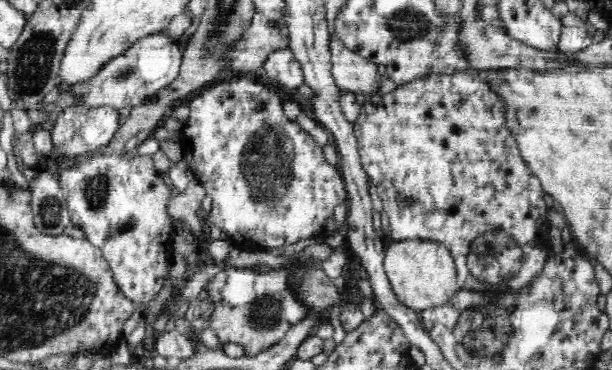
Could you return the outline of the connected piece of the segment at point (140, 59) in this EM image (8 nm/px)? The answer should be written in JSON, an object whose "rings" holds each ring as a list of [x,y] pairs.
{"rings":[[[164,29],[163,31],[160,31],[160,33],[156,33],[156,35],[150,35],[139,39],[125,52],[122,52],[120,55],[112,56],[109,60],[106,60],[106,63],[103,63],[83,82],[76,82],[75,84],[58,84],[56,94],[70,94],[70,98],[74,100],[74,107],[106,107],[119,111],[120,109],[124,109],[124,107],[136,110],[141,106],[148,106],[151,102],[155,101],[159,92],[162,92],[166,87],[169,87],[170,83],[180,75],[182,57],[184,57],[183,52],[180,50],[181,41],[170,39],[166,30],[167,29]]]}

